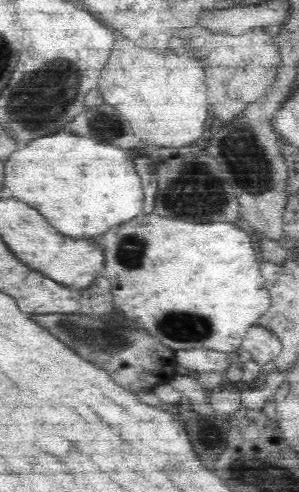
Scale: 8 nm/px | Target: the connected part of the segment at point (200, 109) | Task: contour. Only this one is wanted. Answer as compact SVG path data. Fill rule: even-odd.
M122 37L114 43L110 59L102 67L98 91L106 103L128 119L127 123L132 123L140 137L158 147L182 147L208 131L208 87L204 65L198 57L178 55L172 49L146 49Z

